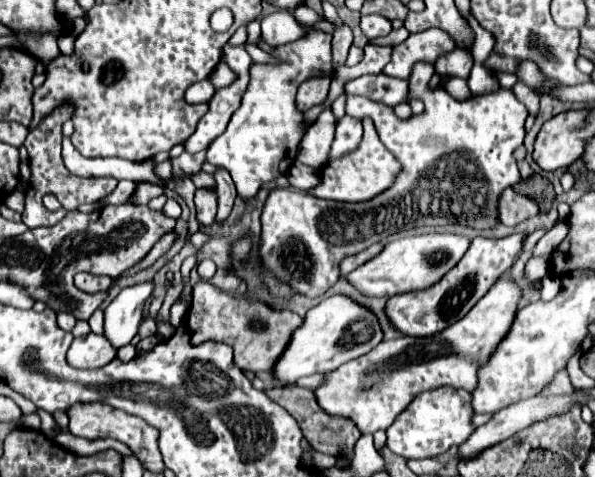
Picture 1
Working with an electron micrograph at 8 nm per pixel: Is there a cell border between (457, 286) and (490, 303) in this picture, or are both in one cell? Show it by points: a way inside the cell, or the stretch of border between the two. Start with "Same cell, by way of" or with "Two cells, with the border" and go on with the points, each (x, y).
Two cells, with the border (461, 319), (487, 294), (491, 286), (497, 280), (500, 280), (500, 277)

